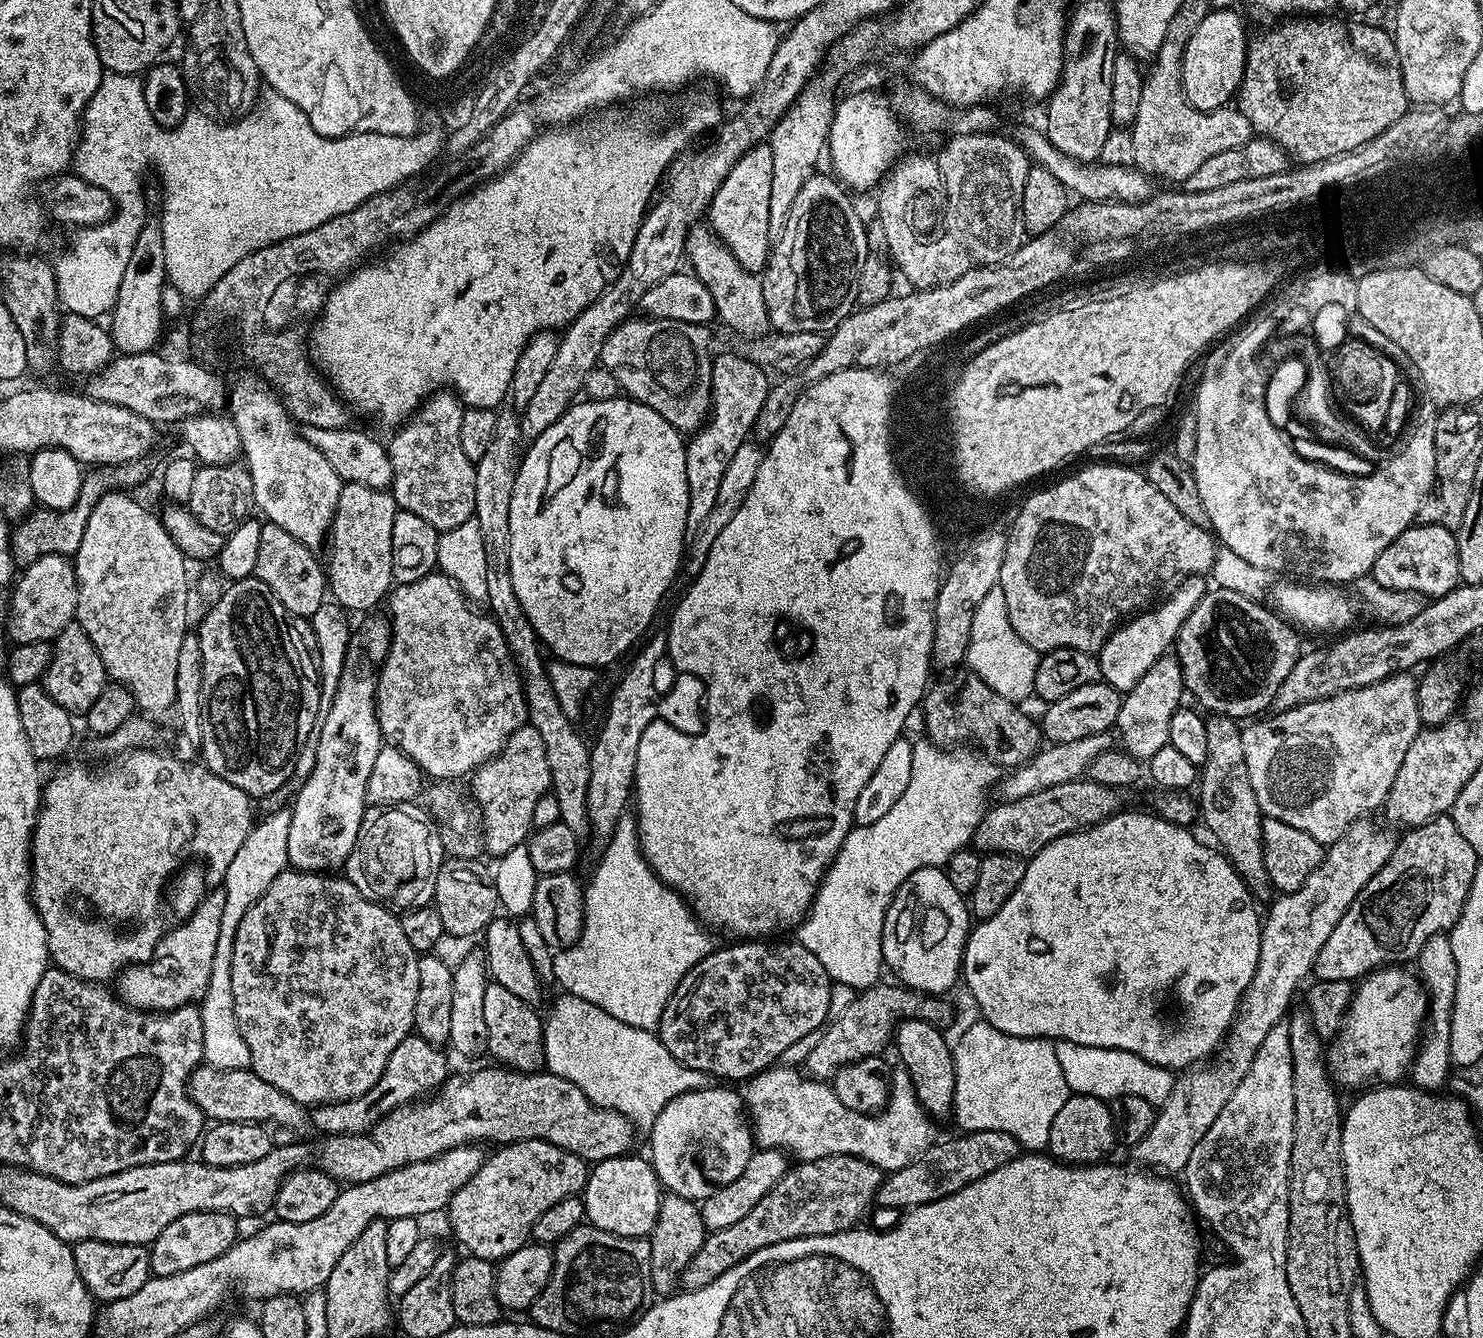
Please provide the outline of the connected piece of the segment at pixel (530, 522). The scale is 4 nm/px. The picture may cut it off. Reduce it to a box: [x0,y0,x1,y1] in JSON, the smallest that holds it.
[510,394,690,670]

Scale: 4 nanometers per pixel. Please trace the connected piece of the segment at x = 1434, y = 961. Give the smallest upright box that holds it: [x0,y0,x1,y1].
[1410,932,1457,1092]

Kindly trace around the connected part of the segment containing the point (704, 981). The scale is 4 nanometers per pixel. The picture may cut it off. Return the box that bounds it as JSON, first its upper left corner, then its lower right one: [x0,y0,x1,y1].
[658,940,833,1082]

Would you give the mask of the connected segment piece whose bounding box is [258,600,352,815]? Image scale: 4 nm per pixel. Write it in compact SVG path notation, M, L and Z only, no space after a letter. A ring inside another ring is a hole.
M326 600L318 608L317 613L311 616L310 623L315 634L317 648L318 675L320 678L319 711L314 716L314 727L310 728L306 742L302 750L296 756L295 770L289 780L283 783L276 791L259 797L258 808L263 815L272 814L285 809L295 799L296 792L304 784L305 779L313 773L314 762L317 761L319 739L322 738L322 727L326 726L327 715L330 714L330 706L333 705L334 694L340 686L341 674L344 672L345 658L348 656L348 647L351 644L352 630L350 630L349 613L336 601Z

